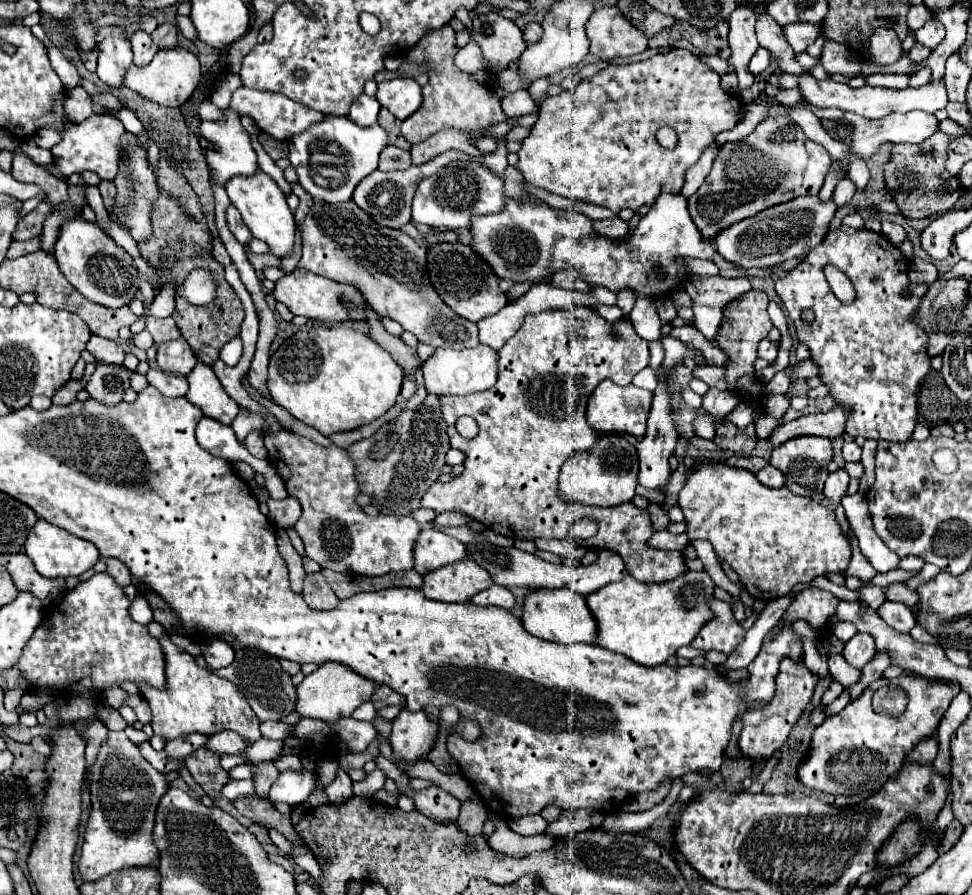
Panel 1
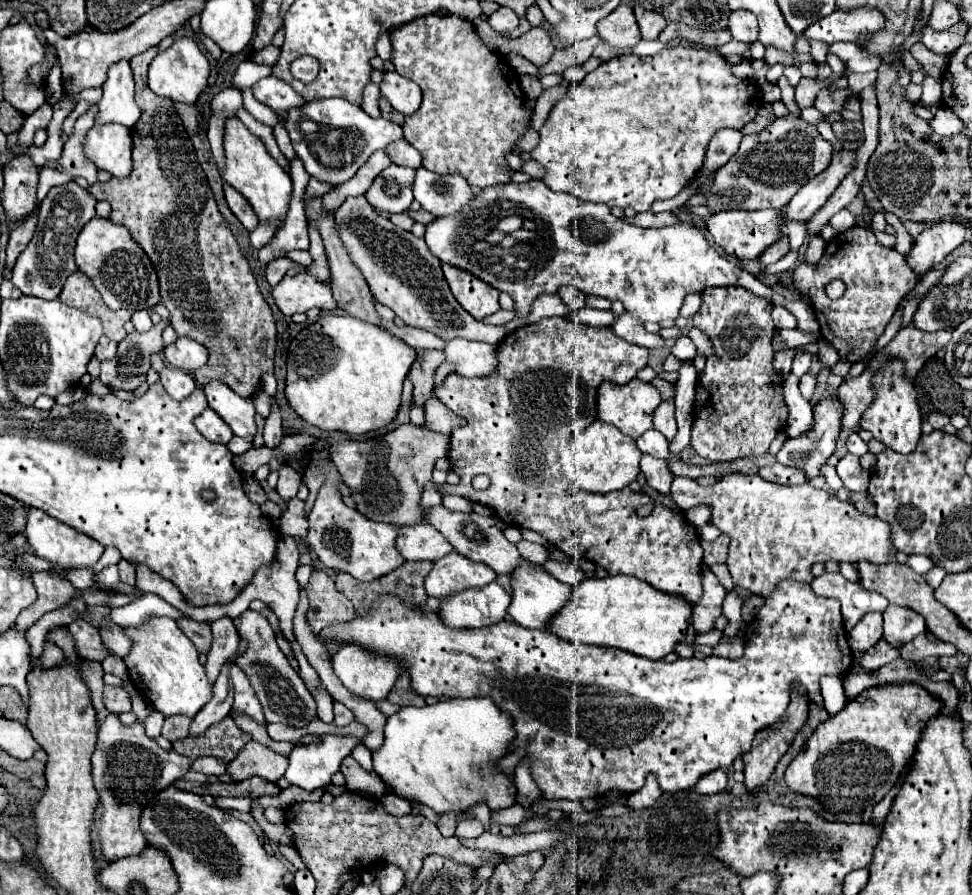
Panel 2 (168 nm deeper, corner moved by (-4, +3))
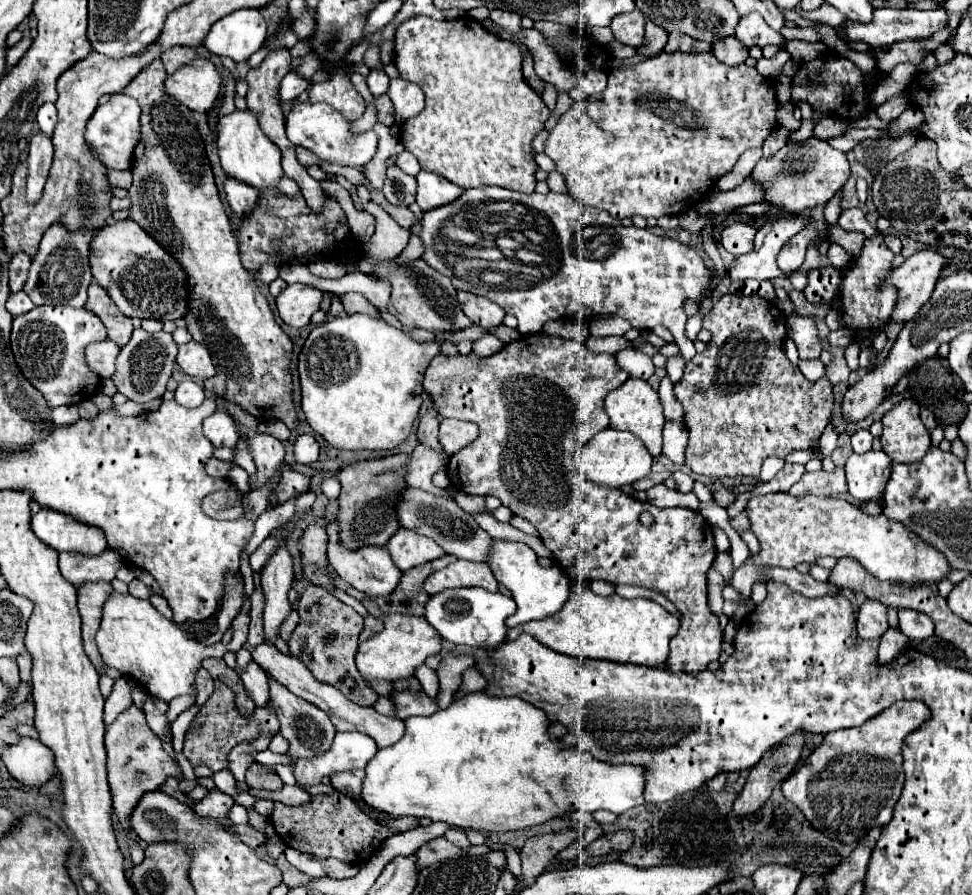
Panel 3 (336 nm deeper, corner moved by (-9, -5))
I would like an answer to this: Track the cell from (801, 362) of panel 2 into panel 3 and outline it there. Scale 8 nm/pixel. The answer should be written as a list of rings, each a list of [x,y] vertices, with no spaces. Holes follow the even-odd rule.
[[[791,314],[787,322],[789,322],[789,336],[795,340],[799,348],[799,358],[801,360],[819,358],[823,346],[821,346],[819,332],[817,332],[817,320],[813,316]]]

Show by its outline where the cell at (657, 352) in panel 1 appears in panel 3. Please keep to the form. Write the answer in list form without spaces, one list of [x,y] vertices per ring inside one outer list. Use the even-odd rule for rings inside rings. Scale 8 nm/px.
[[[591,336],[585,342],[585,346],[591,352],[597,352],[597,354],[617,354],[619,350],[625,350],[631,344],[623,336],[607,336],[607,338],[595,338],[595,336]]]

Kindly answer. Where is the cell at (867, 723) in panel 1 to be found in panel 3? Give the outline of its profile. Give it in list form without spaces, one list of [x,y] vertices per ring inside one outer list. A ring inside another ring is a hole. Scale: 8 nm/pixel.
[[[901,700],[889,706],[879,716],[867,720],[859,728],[837,730],[833,734],[827,734],[823,744],[813,750],[813,754],[803,762],[803,766],[783,780],[781,784],[783,796],[789,802],[793,802],[803,812],[807,822],[815,830],[823,832],[827,838],[837,840],[841,844],[857,842],[869,832],[869,828],[889,824],[893,816],[893,806],[897,804],[903,790],[903,782],[905,782],[903,756],[901,756],[903,740],[909,732],[917,730],[925,720],[929,720],[929,708],[923,702]]]

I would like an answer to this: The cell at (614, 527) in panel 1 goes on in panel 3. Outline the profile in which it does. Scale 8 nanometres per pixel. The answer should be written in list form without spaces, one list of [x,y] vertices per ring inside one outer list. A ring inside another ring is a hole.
[[[527,334],[517,342],[505,344],[497,354],[487,358],[479,358],[473,352],[467,356],[437,354],[425,372],[423,388],[443,418],[479,424],[479,438],[453,454],[447,464],[451,486],[465,494],[493,494],[513,514],[529,520],[537,528],[543,544],[551,550],[557,566],[567,570],[565,576],[571,582],[605,580],[611,584],[643,586],[665,594],[683,614],[683,618],[679,618],[679,632],[669,644],[665,666],[669,672],[695,674],[719,658],[723,642],[723,630],[707,604],[707,570],[717,556],[711,524],[695,510],[657,508],[635,500],[619,488],[593,484],[579,474],[573,460],[575,450],[585,446],[601,430],[609,428],[605,396],[619,388],[627,378],[629,374],[617,366],[615,356],[593,354],[585,350],[585,344],[575,340]],[[645,510],[653,514],[651,526],[639,522],[639,514]]]

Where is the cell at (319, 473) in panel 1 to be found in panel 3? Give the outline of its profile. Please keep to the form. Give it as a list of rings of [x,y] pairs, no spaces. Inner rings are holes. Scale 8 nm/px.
[[[337,522],[327,524],[327,534],[329,534],[329,564],[333,566],[333,570],[339,574],[339,578],[343,578],[349,586],[353,586],[355,590],[369,594],[369,596],[383,596],[389,594],[397,588],[403,572],[391,562],[391,556],[387,552],[387,548],[359,548],[355,552],[347,550],[337,536]]]

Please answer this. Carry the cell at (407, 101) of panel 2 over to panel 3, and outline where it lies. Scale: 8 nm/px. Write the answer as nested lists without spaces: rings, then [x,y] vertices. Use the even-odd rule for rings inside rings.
[[[403,78],[391,80],[391,86],[387,90],[387,96],[391,98],[395,106],[395,122],[403,124],[405,120],[417,116],[423,110],[423,90],[417,84],[411,84]]]

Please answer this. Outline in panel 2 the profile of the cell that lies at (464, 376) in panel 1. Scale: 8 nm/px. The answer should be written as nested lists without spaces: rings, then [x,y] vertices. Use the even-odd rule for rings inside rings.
[[[456,338],[446,342],[444,354],[446,362],[454,366],[452,374],[464,378],[482,378],[490,376],[498,368],[498,346],[486,342],[472,342],[464,338]]]

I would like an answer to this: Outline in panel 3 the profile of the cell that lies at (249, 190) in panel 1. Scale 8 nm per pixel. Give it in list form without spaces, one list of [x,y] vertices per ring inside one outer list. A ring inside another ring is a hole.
[[[235,108],[231,114],[225,114],[219,118],[217,148],[219,148],[221,166],[231,178],[251,184],[259,192],[263,192],[263,190],[277,192],[277,182],[283,176],[281,154],[279,154],[279,148],[259,128],[259,120],[257,120],[257,114],[253,114],[253,110]]]

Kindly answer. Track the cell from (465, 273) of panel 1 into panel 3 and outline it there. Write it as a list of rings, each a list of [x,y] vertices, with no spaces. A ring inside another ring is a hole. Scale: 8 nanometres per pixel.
[[[457,292],[457,300],[465,312],[465,316],[483,328],[495,328],[503,322],[505,310],[487,298],[479,298],[469,292]]]

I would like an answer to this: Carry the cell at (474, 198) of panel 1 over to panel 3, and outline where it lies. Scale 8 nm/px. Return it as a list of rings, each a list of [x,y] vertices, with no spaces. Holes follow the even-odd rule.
[[[421,170],[417,176],[417,204],[421,206],[423,212],[427,210],[433,210],[437,206],[443,206],[443,204],[449,204],[453,200],[457,200],[455,196],[461,196],[461,188],[455,186],[453,182],[449,182],[447,178],[435,174],[435,172],[427,172],[427,170]]]

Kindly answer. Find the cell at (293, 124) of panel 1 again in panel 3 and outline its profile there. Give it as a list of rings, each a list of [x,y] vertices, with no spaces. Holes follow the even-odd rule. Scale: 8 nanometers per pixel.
[[[291,70],[291,72],[283,78],[283,82],[281,82],[281,90],[279,90],[279,94],[281,94],[281,102],[297,100],[299,94],[307,90],[307,86],[309,86],[309,82],[307,82],[303,76],[299,76],[297,72]]]

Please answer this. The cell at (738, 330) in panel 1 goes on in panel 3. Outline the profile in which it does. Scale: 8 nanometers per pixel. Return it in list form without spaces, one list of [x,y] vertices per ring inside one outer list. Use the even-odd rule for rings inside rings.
[[[727,293],[703,318],[703,328],[711,332],[711,340],[701,354],[685,366],[683,378],[675,384],[675,398],[683,406],[683,422],[689,432],[685,450],[687,466],[701,476],[749,476],[759,478],[765,458],[785,458],[793,450],[811,448],[823,434],[833,412],[833,386],[827,376],[817,382],[807,380],[797,366],[789,362],[783,350],[787,321],[774,303],[759,296]]]

